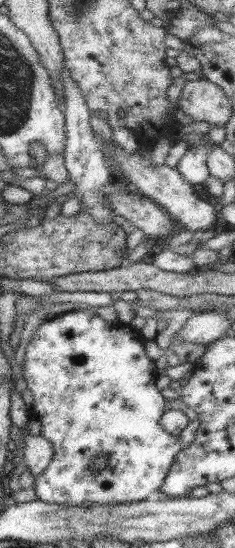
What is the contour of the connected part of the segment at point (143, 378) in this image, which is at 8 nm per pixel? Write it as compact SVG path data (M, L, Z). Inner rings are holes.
M80 307L72 312L61 314L52 320L44 322L34 334L33 339L27 346L25 357L26 363L26 377L28 388L33 392L34 403L30 407L31 420L41 422L41 435L47 438L53 444L54 456L50 464L35 478L33 485L34 492L38 500L48 505L66 505L70 507L94 507L94 505L122 505L124 503L134 503L147 500L155 497L156 493L162 489L167 474L170 472L172 463L175 458L187 446L190 446L195 439L198 427L200 426L200 419L198 415L188 405L186 408L172 408L171 400L166 400L161 393L161 389L157 387L158 373L156 363L146 355L144 349L144 337L131 324L125 325L120 322L107 321L96 313L95 309L89 307ZM167 410L182 410L188 418L189 423L187 427L180 433L180 435L171 435L164 431L159 424L162 414ZM100 455L108 455L109 461L107 467L102 470L93 470L93 462Z

